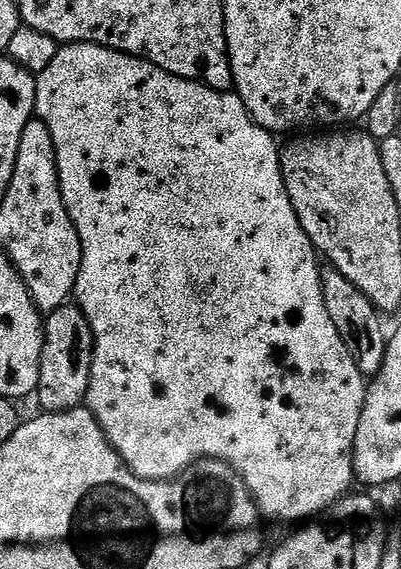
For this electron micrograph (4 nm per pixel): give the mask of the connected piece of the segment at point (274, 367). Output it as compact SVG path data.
M67 43L59 46L56 57L52 57L52 65L48 69L37 72L38 92L34 109L37 118L43 119L48 125L48 133L52 135L52 145L56 155L58 166L58 180L64 197L64 205L68 209L68 217L76 225L76 233L80 237L82 246L82 260L80 261L80 273L76 277L73 298L76 305L84 313L88 325L94 334L94 356L92 357L92 369L90 370L90 384L86 390L84 400L85 406L96 417L100 429L108 437L108 441L116 449L116 453L128 465L132 473L136 473L142 479L172 479L182 474L192 463L199 459L223 459L231 463L238 470L238 476L246 482L252 493L254 503L258 506L258 513L263 520L274 523L301 524L303 521L313 520L315 517L327 510L331 505L338 502L343 495L355 486L356 476L354 473L354 446L356 445L356 429L360 425L360 413L364 409L366 400L366 389L368 386L367 376L356 369L356 361L348 353L348 345L340 337L336 325L332 325L332 317L328 317L328 309L324 306L324 293L322 292L322 271L320 256L315 251L308 233L300 225L296 217L296 209L292 209L292 201L286 192L286 186L282 180L282 157L279 144L274 144L275 136L265 131L256 120L250 116L244 101L233 90L213 91L211 87L205 87L202 83L196 83L192 79L181 79L156 65L152 65L147 59L137 59L135 55L125 55L123 51L114 51L111 47L101 47L95 43Z

